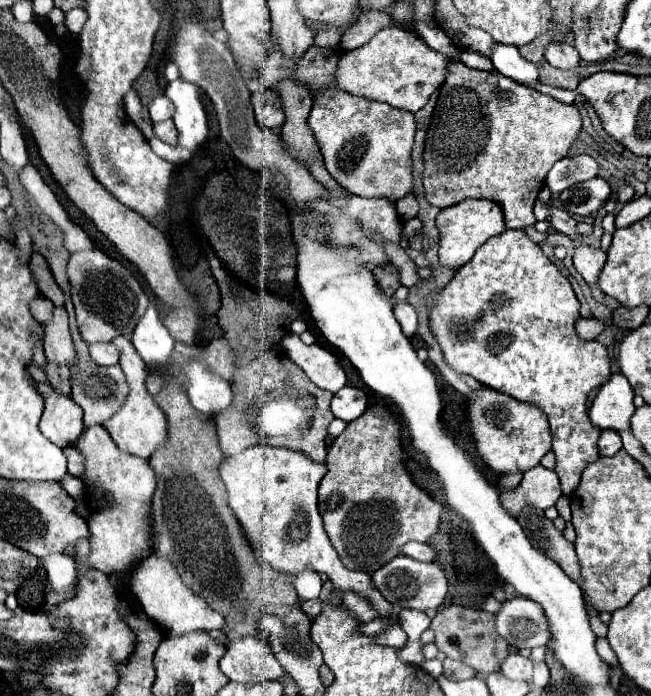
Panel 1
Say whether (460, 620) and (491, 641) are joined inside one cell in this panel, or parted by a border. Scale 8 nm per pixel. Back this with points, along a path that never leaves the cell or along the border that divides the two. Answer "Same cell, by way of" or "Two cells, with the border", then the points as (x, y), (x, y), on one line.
Same cell, by way of (479, 628), (488, 635)

